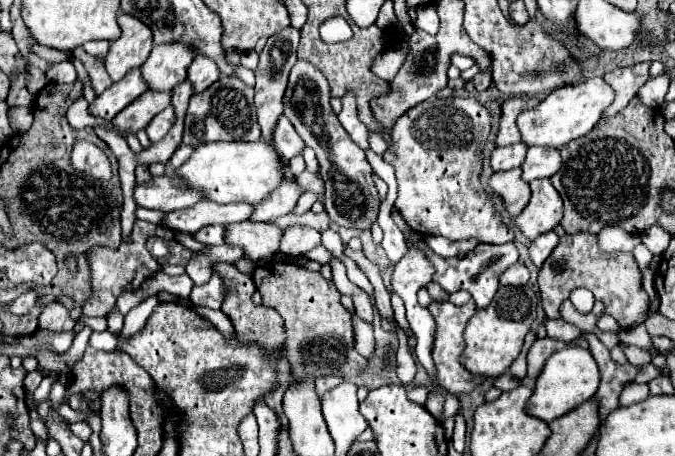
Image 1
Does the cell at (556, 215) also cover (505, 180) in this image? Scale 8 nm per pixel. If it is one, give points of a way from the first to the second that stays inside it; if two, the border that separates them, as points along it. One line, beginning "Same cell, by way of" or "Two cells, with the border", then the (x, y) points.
Two cells, with the border (514, 216), (520, 215), (523, 212), (523, 209), (525, 209), (526, 204), (529, 204), (529, 201), (531, 200), (532, 191), (529, 183)

